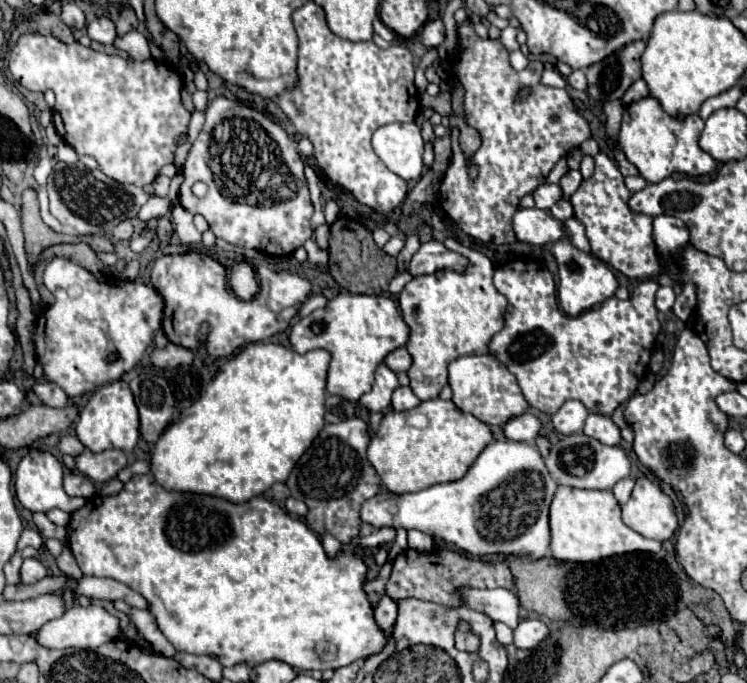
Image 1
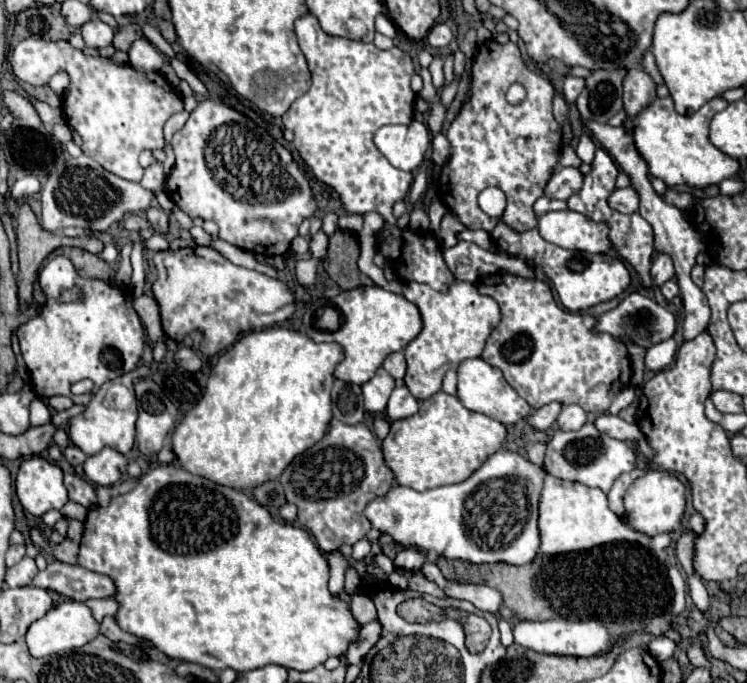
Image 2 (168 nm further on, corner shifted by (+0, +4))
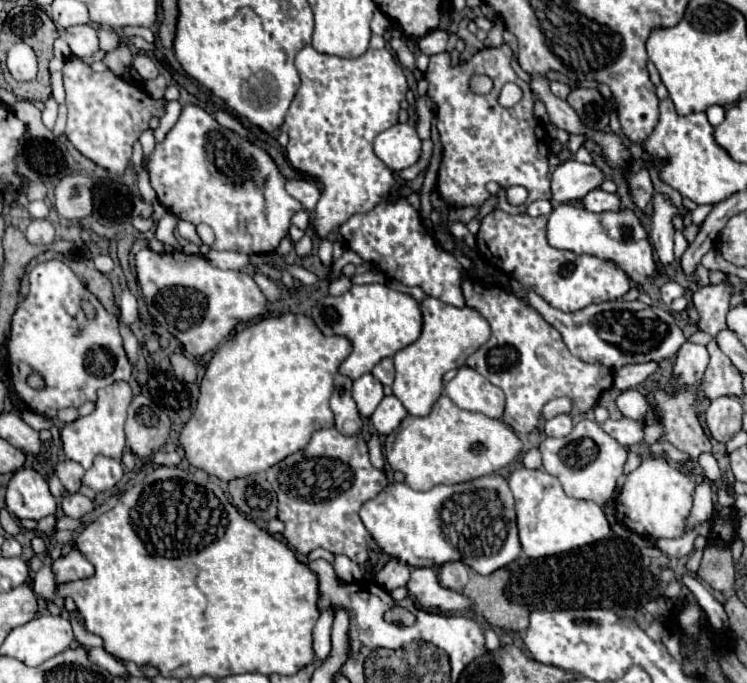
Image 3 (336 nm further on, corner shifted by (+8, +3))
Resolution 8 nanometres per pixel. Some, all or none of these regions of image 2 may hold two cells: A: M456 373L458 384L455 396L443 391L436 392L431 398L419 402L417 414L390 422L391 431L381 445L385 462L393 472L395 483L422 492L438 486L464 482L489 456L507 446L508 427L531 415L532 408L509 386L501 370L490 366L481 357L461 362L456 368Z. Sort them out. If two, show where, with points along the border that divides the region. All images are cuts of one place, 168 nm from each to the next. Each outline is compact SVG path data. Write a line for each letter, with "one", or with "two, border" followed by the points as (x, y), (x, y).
A: two, border (456, 394), (456, 397), (469, 409), (497, 419), (507, 427)

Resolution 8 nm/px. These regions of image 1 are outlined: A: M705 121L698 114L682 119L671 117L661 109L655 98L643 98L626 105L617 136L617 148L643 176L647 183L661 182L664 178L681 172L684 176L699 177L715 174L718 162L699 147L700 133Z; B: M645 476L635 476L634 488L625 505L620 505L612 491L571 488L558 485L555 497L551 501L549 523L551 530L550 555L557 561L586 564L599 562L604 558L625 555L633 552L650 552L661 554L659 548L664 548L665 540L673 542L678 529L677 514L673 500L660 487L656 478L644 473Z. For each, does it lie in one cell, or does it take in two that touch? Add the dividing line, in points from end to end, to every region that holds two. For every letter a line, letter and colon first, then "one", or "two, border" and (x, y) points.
A: one
B: two, border (622, 505), (621, 519), (625, 524), (642, 535), (659, 541), (663, 545)

